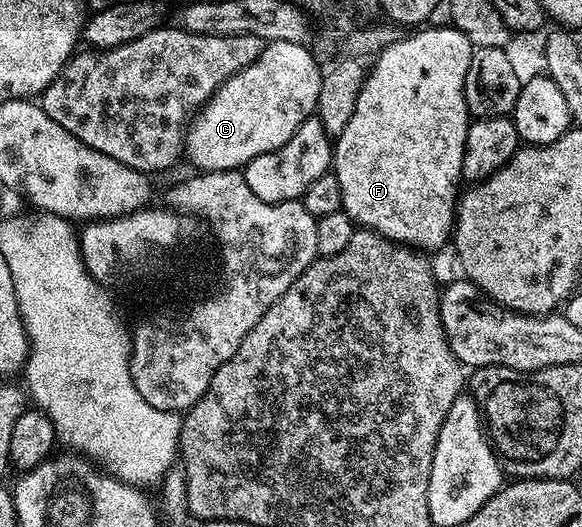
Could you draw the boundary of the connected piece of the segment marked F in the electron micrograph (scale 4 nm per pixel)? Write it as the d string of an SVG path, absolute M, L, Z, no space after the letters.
M424 26L416 32L413 36L408 36L403 40L403 38L398 38L389 45L384 51L380 52L379 55L375 57L376 65L370 68L367 73L364 85L362 86L362 94L358 94L358 106L354 106L354 115L350 117L350 122L346 126L346 130L334 140L334 171L338 182L342 182L342 211L349 216L353 222L356 223L361 228L371 228L372 231L382 234L388 240L394 240L398 244L407 244L408 247L417 250L429 250L428 248L440 248L444 243L449 243L450 237L454 232L454 225L456 223L456 206L458 203L458 191L456 192L456 187L462 184L462 158L464 157L464 147L466 146L466 134L468 133L468 126L470 123L470 117L468 115L468 107L466 106L466 94L464 93L464 87L466 86L466 70L470 70L470 58L473 54L473 46L470 42L470 38L466 38L466 34L462 34L458 29L445 26L445 28L428 28L432 26Z

